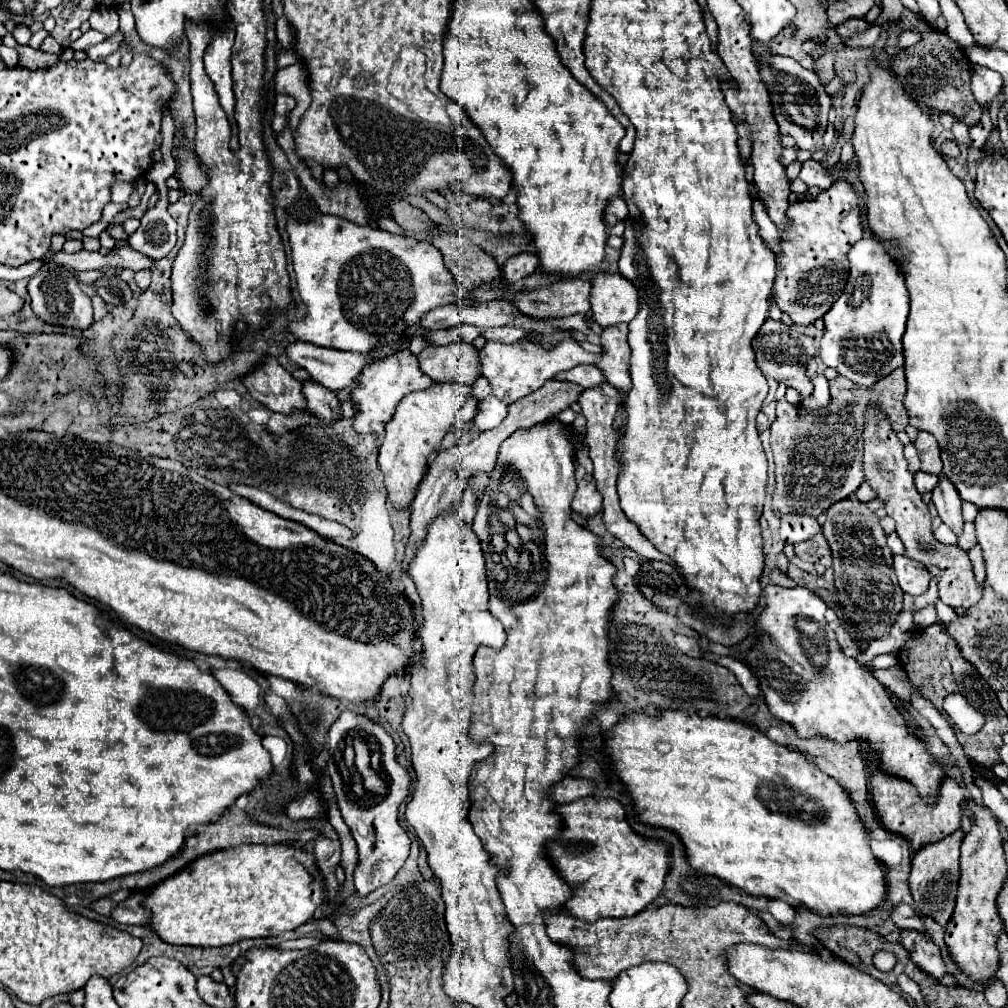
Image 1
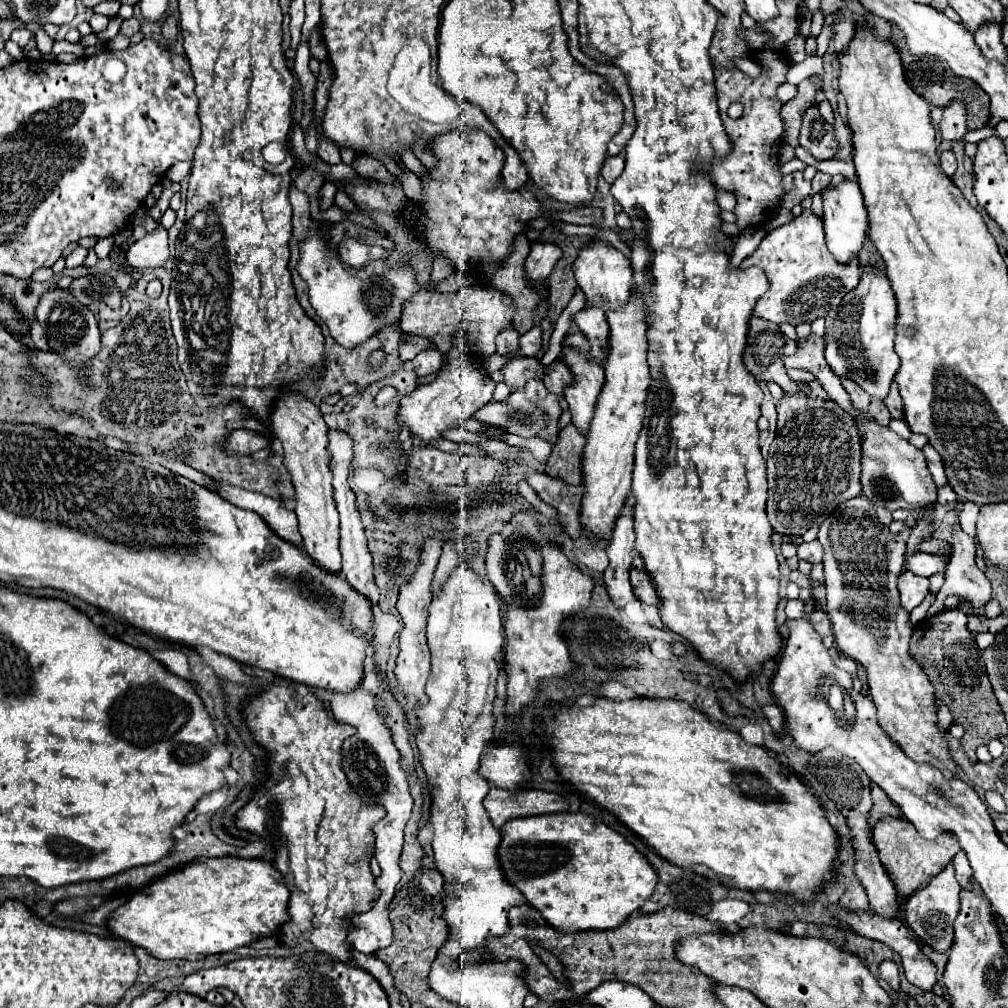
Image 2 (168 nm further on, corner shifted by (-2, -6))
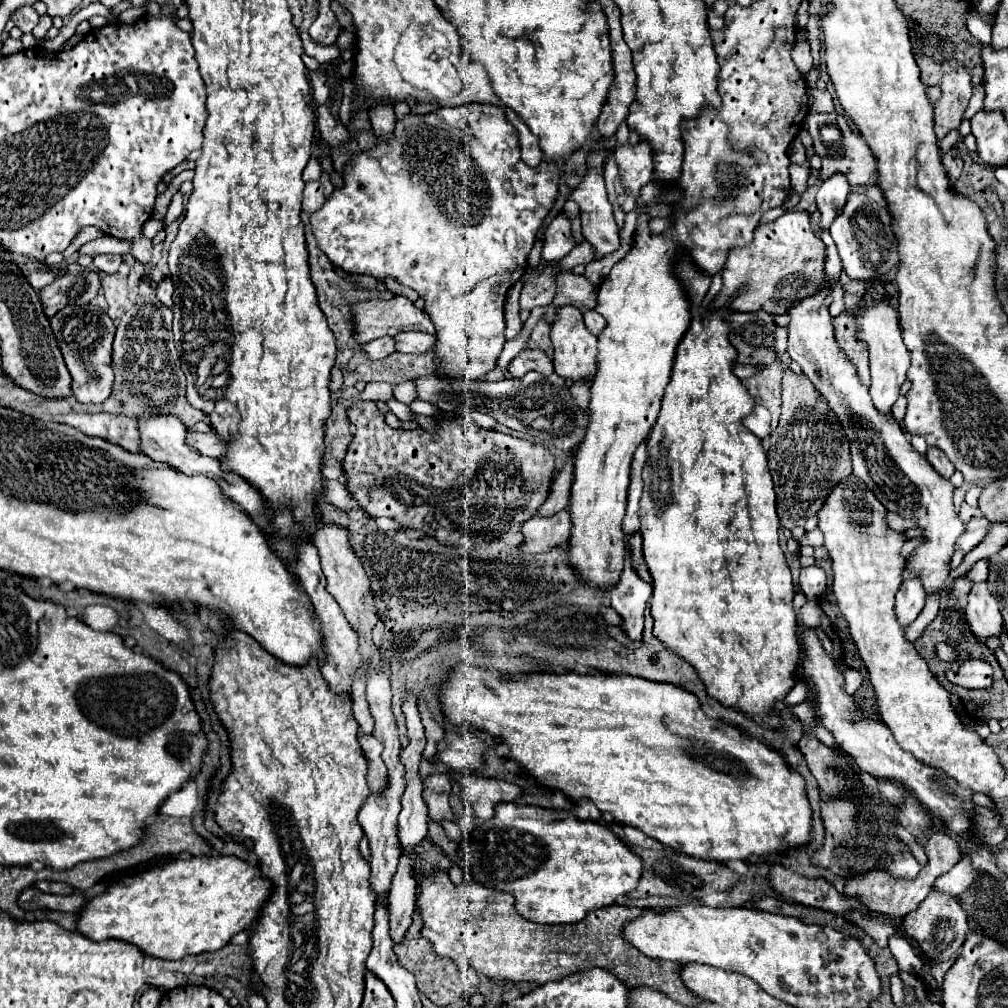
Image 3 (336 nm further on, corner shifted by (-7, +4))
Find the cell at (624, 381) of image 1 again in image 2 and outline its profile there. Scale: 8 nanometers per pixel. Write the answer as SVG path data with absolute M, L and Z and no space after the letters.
M588 304L572 320L574 323L572 323L567 334L577 332L580 328L592 344L590 356L604 362L606 354L608 354L608 332L610 332L604 310L598 310L598 306Z

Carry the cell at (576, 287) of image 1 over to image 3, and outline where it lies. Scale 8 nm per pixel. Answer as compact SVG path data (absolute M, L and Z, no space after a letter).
M393 296L391 300L357 302L353 304L353 314L357 336L363 344L383 336L395 336L407 330L436 334L429 314L425 310L419 310L405 296Z

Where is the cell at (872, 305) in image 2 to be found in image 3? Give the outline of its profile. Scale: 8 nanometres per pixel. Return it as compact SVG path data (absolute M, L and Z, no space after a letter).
M863 300L857 302L853 308L845 308L853 314L855 326L857 326L857 340L867 344L869 350L869 364L871 364L871 396L875 406L881 412L891 412L891 406L895 404L899 396L899 388L905 382L905 374L909 368L909 350L903 344L901 326L897 320L897 310L891 306L889 300L871 300L871 304L865 304Z

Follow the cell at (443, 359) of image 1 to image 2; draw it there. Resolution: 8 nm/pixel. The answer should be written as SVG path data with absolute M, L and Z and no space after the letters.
M426 348L412 358L412 366L418 376L432 376L442 368L444 356L436 348Z

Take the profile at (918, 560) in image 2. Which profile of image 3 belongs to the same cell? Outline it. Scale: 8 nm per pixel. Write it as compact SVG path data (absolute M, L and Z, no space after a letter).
M981 528L981 530L975 530L975 532L965 532L965 534L961 534L959 540L955 542L955 552L967 554L969 550L973 550L973 548L983 540L985 532L987 532L987 530Z

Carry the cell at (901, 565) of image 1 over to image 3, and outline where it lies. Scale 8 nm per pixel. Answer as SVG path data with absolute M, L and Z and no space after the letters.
M911 578L911 580L903 580L899 592L897 592L897 604L895 604L895 612L897 612L897 618L901 624L911 624L917 614L921 612L923 604L925 604L925 590L923 590L923 584L921 580L917 578Z

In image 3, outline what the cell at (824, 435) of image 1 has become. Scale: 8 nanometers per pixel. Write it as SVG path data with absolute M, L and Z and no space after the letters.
M787 368L781 380L781 394L781 420L771 434L767 456L775 482L777 516L783 528L793 530L795 526L803 526L809 516L815 516L831 490L851 474L851 444L839 418L805 374L799 376Z

